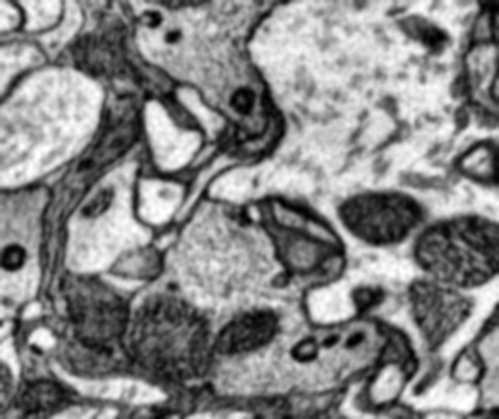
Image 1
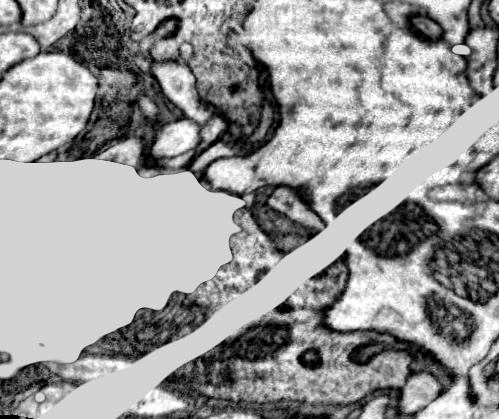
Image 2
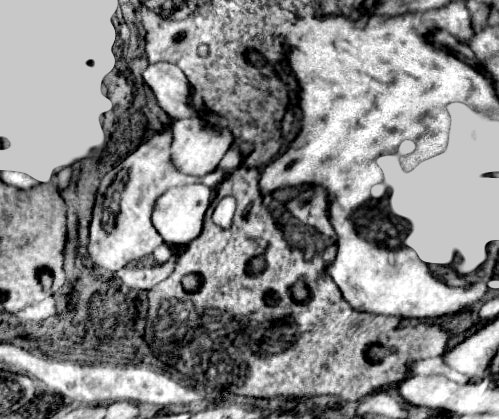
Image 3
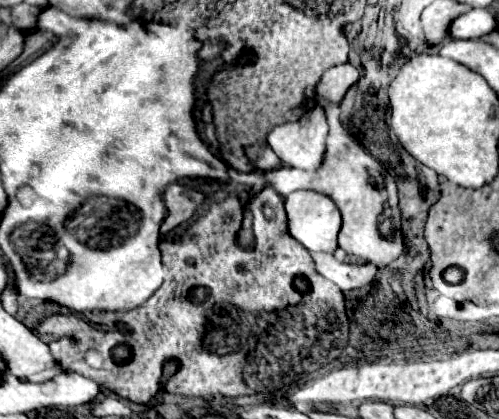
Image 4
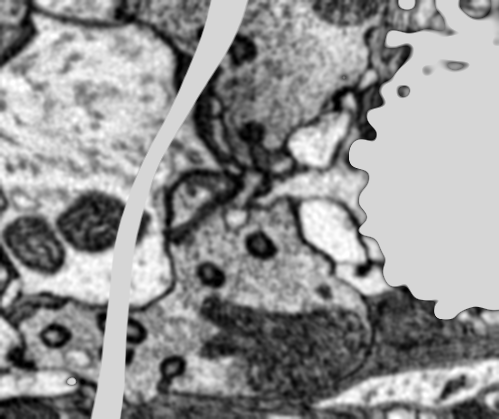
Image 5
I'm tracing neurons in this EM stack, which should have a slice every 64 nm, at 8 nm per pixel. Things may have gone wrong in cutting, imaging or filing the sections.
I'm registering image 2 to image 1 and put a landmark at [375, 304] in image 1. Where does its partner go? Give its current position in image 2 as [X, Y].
[386, 317]

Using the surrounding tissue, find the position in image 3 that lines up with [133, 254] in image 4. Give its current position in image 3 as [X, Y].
[365, 254]

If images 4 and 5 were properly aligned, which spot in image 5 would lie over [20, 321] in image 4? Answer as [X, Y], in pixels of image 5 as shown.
[8, 318]

